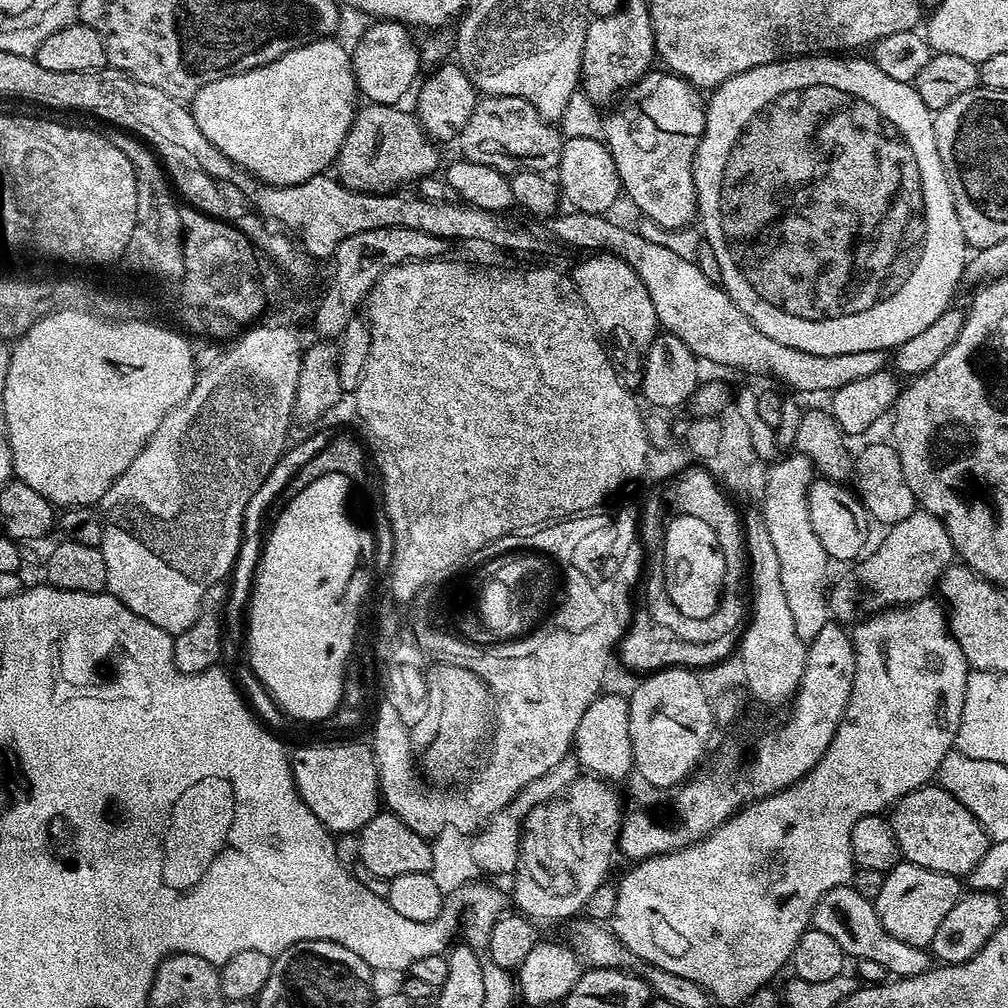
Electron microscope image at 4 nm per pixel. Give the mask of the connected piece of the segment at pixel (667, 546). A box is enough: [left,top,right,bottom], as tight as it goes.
[662,514,726,619]

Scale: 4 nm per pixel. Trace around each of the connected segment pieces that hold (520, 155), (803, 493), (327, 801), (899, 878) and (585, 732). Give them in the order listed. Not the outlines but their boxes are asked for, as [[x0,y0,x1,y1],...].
[[458,95,565,174],[762,451,830,642],[290,744,381,833],[874,862,962,949],[574,694,633,782]]

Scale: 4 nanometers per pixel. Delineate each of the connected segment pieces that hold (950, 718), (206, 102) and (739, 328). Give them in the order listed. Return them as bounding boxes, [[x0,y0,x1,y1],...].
[[610,599,970,1006],[190,38,356,184],[546,210,885,394]]

